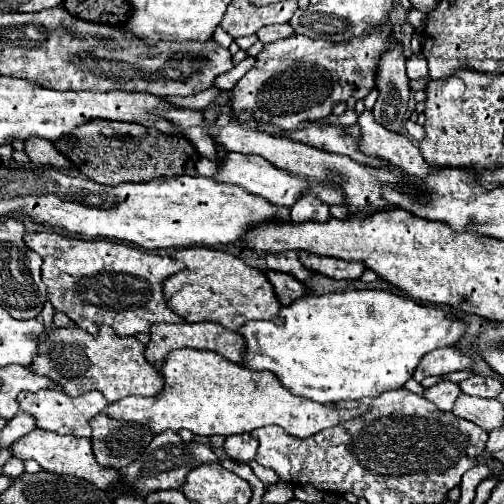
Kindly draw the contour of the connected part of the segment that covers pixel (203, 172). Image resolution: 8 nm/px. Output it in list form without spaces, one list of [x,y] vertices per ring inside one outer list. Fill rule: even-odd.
[[[199,157],[195,162],[197,173],[200,176],[214,177],[217,174],[217,162],[215,160],[209,160],[205,157]]]

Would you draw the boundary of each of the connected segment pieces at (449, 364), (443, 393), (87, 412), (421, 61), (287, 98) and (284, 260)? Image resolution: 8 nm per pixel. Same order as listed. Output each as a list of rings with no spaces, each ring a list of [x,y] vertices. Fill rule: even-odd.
[[[441,348],[435,350],[427,356],[423,356],[423,360],[419,362],[419,368],[415,368],[415,380],[421,382],[427,376],[443,376],[455,370],[469,370],[473,366],[473,360],[463,354],[457,348]]]
[[[441,380],[439,384],[425,390],[425,398],[431,400],[441,412],[451,412],[459,394],[461,394],[459,384],[451,382],[451,380]]]
[[[49,388],[49,390],[39,390],[39,392],[21,392],[19,394],[19,404],[21,404],[23,412],[31,414],[37,420],[37,428],[51,430],[51,432],[57,432],[57,434],[73,434],[73,436],[79,436],[79,438],[81,436],[91,438],[89,420],[93,416],[101,414],[109,406],[105,396],[97,390],[93,390],[89,394],[83,394],[79,398],[71,398],[59,388]]]
[[[413,54],[407,60],[406,72],[410,80],[417,80],[428,75],[428,62],[423,54]]]
[[[381,30],[373,32],[367,38],[351,38],[347,42],[321,42],[313,40],[307,36],[291,36],[283,38],[279,42],[271,42],[263,46],[261,54],[257,56],[255,66],[237,82],[237,86],[231,90],[231,108],[235,112],[239,110],[249,110],[257,120],[263,122],[273,122],[279,128],[285,130],[295,130],[301,128],[305,120],[319,120],[331,114],[333,104],[345,102],[349,96],[355,98],[365,98],[367,90],[375,86],[375,72],[377,72],[377,62],[381,58],[381,52],[385,50],[387,38]]]
[[[283,252],[283,254],[267,254],[267,268],[269,270],[277,270],[277,272],[287,272],[291,276],[295,276],[297,280],[305,282],[309,278],[309,270],[301,264],[297,252]]]

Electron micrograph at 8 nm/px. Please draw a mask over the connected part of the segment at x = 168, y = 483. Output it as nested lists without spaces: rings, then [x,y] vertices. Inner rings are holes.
[[[165,430],[153,438],[153,442],[145,448],[143,456],[139,460],[131,462],[127,468],[121,468],[123,480],[127,480],[135,492],[147,494],[147,492],[157,492],[157,490],[167,490],[167,488],[181,488],[185,482],[185,476],[195,470],[199,464],[215,464],[217,456],[211,450],[211,446],[201,444],[197,440],[183,442],[181,436],[173,430]]]

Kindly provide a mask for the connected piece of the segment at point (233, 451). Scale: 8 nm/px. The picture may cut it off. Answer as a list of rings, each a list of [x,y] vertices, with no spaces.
[[[249,434],[231,436],[231,438],[227,438],[223,448],[231,456],[231,460],[241,462],[241,464],[249,464],[257,454],[257,440],[251,438]]]

